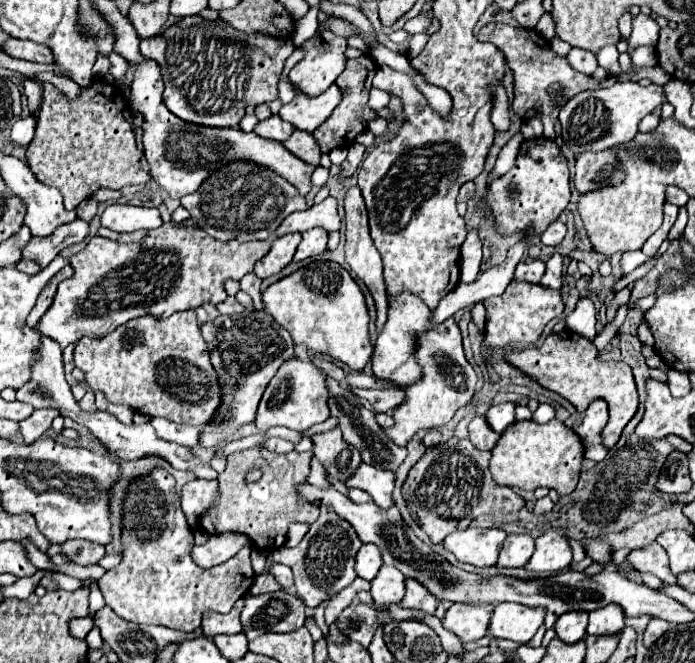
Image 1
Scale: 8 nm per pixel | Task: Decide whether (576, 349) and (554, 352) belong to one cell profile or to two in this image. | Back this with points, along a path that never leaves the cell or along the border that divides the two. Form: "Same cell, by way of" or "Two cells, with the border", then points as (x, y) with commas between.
Same cell, by way of (565, 353)

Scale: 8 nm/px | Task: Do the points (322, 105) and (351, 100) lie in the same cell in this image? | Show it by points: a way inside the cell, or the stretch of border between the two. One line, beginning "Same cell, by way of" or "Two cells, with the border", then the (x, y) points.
Two cells, with the border (312, 133), (328, 120), (334, 108), (340, 103), (341, 92), (335, 83)

